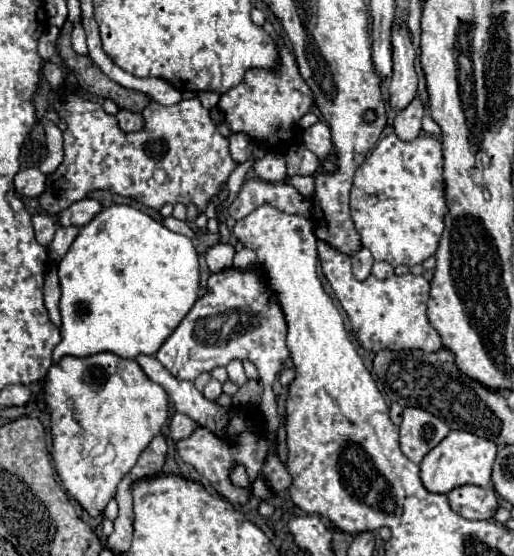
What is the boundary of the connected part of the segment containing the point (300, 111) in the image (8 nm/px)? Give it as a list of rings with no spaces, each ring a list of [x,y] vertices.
[[[267,21],[265,31],[275,39],[279,47],[279,63],[273,69],[247,69],[243,81],[225,91],[219,99],[219,109],[225,115],[225,123],[229,125],[231,133],[243,133],[255,143],[267,143],[265,149],[271,153],[283,155],[297,135],[297,123],[299,119],[311,111],[313,107],[313,93],[299,75],[299,67],[295,61],[295,55],[287,49],[285,41],[275,33],[273,25]]]

